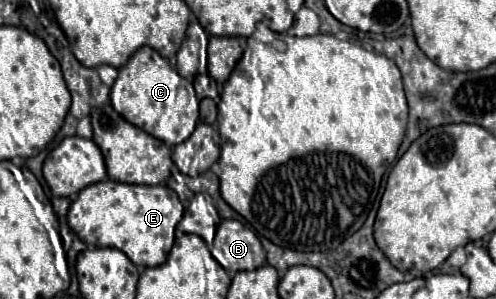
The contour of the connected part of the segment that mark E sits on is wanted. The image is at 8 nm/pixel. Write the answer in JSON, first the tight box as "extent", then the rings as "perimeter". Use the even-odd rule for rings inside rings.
{"extent":[67,180,183,266],"perimeter":[[[101,180],[79,192],[77,200],[69,208],[67,222],[71,230],[91,248],[101,248],[101,246],[117,248],[125,252],[135,266],[159,266],[165,262],[165,256],[169,254],[169,248],[173,246],[173,232],[181,216],[183,216],[183,204],[177,198],[175,190],[167,186],[161,186],[161,184],[137,186],[137,184],[123,184],[115,180]]]}

